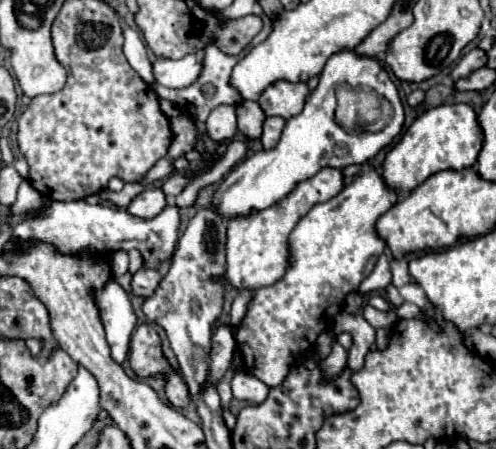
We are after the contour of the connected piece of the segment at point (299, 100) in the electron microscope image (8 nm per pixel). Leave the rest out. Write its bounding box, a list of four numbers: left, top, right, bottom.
[257,80,309,120]

